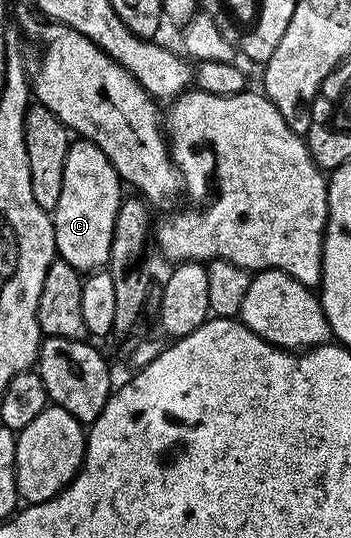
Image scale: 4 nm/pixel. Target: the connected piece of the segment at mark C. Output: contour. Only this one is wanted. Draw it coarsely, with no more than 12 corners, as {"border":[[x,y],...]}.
{"border":[[71,142],[52,218],[57,258],[105,268],[120,202],[108,157]]}

